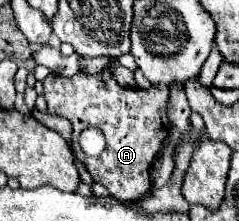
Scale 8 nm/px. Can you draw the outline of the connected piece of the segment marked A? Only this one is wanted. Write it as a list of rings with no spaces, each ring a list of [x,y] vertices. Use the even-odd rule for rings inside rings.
[[[104,70],[100,74],[84,74],[78,72],[72,78],[62,78],[56,74],[50,74],[44,78],[44,98],[48,104],[48,114],[56,114],[62,118],[68,118],[72,124],[72,142],[78,142],[78,136],[84,128],[98,128],[104,132],[106,136],[106,148],[98,158],[90,158],[90,156],[78,156],[82,160],[82,164],[86,166],[86,170],[90,172],[90,176],[94,178],[94,182],[100,182],[102,186],[108,188],[108,192],[124,202],[136,202],[140,200],[148,190],[150,190],[150,164],[154,162],[154,158],[158,156],[158,152],[162,150],[162,144],[168,136],[170,130],[170,122],[168,122],[168,114],[166,114],[166,106],[168,106],[168,86],[166,84],[152,84],[150,88],[122,88],[114,78],[110,70]]]

